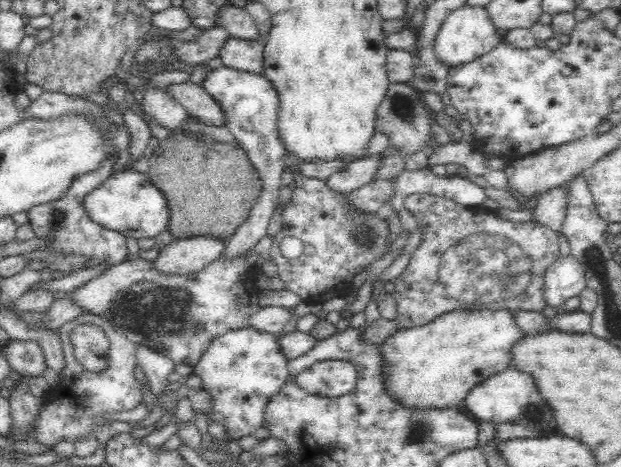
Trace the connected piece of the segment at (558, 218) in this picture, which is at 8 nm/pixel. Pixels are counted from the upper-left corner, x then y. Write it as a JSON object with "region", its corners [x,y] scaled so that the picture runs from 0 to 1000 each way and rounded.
{"region":[[[915,394],[894,398],[866,418],[865,437],[857,445],[862,475],[902,499],[913,454]]]}

